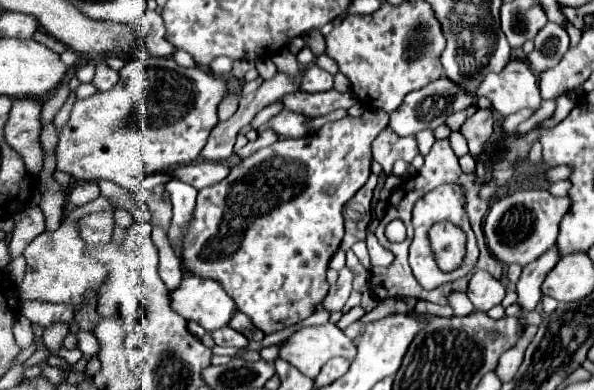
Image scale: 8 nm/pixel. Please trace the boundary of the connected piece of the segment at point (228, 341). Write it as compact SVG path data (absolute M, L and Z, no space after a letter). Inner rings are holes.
M222 327L220 331L214 331L212 339L216 341L216 345L222 345L222 347L238 347L238 349L242 349L242 347L248 345L248 339L242 333L230 329L230 327Z

